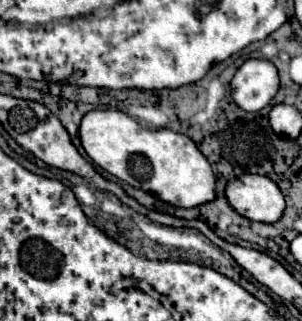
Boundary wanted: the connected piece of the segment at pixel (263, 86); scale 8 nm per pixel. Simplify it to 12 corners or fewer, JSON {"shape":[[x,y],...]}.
{"shape":[[248,59],[230,81],[244,111],[264,109],[278,91],[278,71]]}

